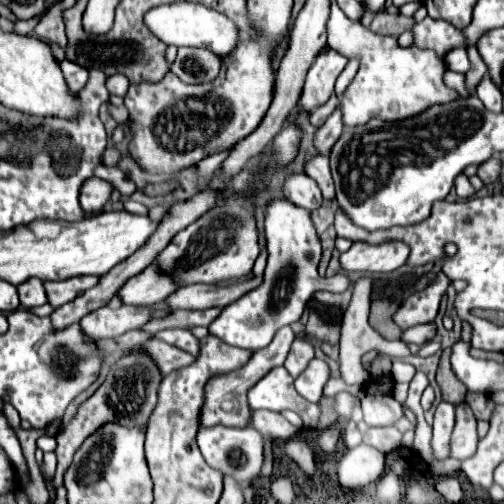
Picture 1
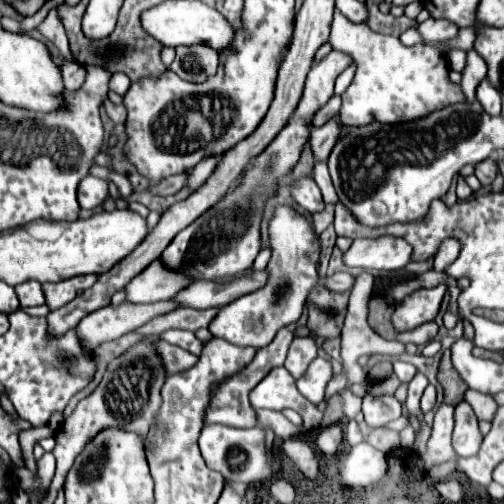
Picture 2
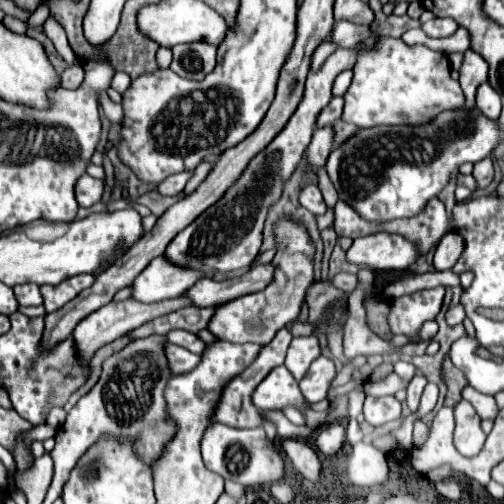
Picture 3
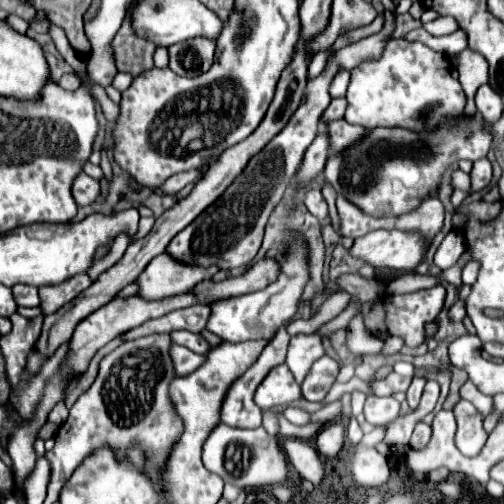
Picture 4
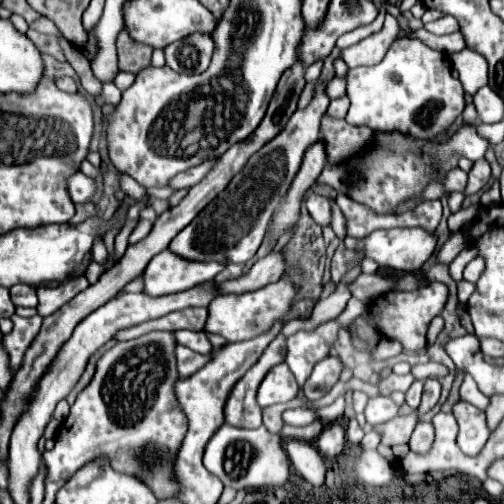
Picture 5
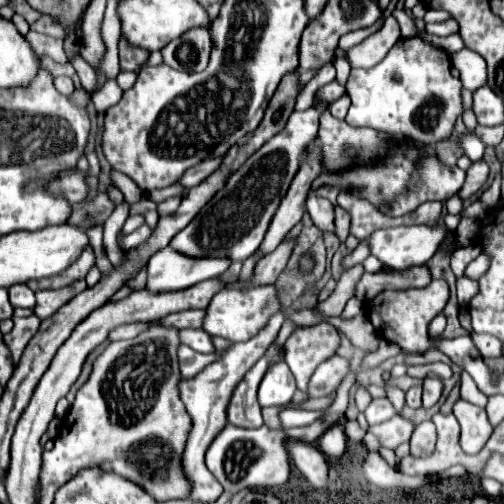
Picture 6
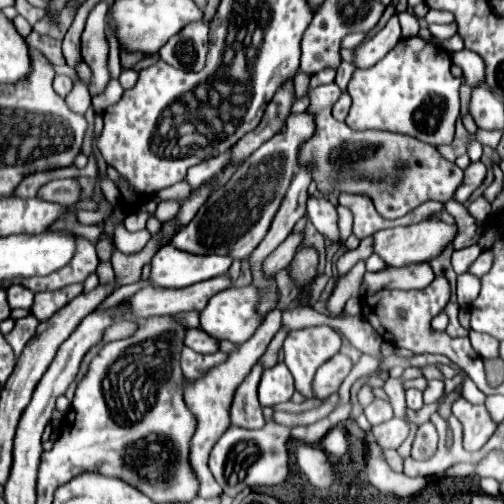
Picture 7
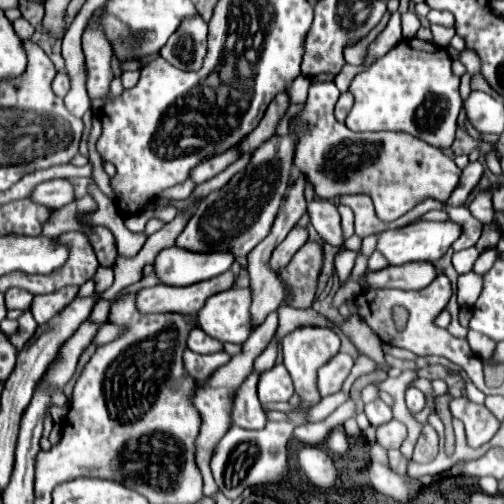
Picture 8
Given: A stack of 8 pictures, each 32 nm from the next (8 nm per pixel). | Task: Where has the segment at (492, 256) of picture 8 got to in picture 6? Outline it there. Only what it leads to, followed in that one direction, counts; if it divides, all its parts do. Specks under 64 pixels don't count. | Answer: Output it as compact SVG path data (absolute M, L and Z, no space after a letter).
M480 254L476 260L472 260L472 262L468 264L468 268L466 268L464 274L466 274L470 280L478 280L486 270L488 270L488 256L482 256L482 254Z

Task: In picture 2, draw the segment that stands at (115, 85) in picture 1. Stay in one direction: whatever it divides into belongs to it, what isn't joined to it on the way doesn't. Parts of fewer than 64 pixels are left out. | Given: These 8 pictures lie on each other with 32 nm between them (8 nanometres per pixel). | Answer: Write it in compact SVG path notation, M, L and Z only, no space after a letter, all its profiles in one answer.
M114 74L114 76L110 78L110 84L108 84L108 86L110 86L112 92L124 96L126 90L128 90L128 86L130 86L130 80L128 80L128 76L124 76L124 74Z

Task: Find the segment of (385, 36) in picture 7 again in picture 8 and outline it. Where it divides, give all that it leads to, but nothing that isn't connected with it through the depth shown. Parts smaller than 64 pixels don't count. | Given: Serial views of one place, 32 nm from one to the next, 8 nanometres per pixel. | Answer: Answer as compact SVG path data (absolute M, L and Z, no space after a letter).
M394 12L386 24L386 28L368 44L364 66L372 66L378 58L382 58L388 50L392 50L402 40L402 28L400 28L400 12Z

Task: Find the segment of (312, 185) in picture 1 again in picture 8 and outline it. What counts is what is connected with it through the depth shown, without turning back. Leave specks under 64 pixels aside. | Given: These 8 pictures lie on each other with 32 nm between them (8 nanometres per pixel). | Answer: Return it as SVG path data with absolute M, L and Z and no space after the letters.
M314 198L308 202L308 214L310 214L312 226L324 238L324 242L328 242L336 248L342 248L344 238L342 238L340 214L338 214L336 206L330 200Z

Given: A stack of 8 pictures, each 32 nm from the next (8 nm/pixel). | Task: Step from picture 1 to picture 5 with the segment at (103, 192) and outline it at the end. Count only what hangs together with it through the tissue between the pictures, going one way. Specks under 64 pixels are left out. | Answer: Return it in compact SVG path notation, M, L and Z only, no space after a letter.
M76 172L76 176L68 180L68 188L70 188L70 196L74 204L84 204L96 194L96 182L82 172Z

